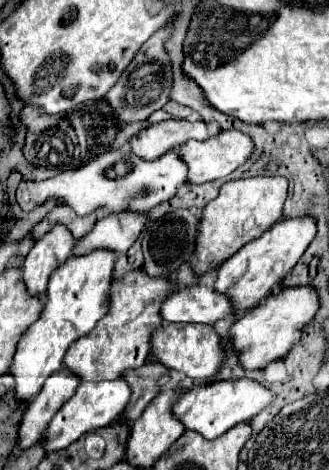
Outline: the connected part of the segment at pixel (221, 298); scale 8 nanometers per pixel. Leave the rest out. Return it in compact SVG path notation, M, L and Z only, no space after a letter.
M190 286L190 288L180 288L176 290L176 294L172 294L170 298L166 298L166 302L162 302L162 318L166 318L166 322L198 322L198 324L216 324L220 320L236 320L240 318L240 314L236 314L234 302L226 296L220 294L212 288L204 288L204 286Z

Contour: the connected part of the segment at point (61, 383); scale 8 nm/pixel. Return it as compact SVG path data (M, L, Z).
M62 368L48 376L38 396L28 404L26 414L22 418L20 436L18 436L20 448L30 448L40 440L56 410L60 410L62 404L70 400L70 396L76 392L80 382L82 380L76 374L72 374L68 368Z

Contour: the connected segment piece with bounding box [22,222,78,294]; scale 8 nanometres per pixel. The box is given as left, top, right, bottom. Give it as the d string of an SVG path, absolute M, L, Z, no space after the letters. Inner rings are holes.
M54 224L28 252L22 272L26 288L32 294L44 294L48 278L56 266L60 266L64 260L72 256L74 246L78 240L70 234L70 230L64 224Z

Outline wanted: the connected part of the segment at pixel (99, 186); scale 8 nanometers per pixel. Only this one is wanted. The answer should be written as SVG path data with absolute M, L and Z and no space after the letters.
M110 150L88 162L88 166L80 166L78 170L62 172L50 180L42 182L22 182L16 192L16 200L22 210L32 210L48 198L56 198L62 204L68 204L76 210L76 214L86 216L98 208L106 208L106 212L134 210L148 212L160 202L172 198L176 188L188 180L188 164L180 158L178 152L170 150L156 160L144 160L134 152Z

